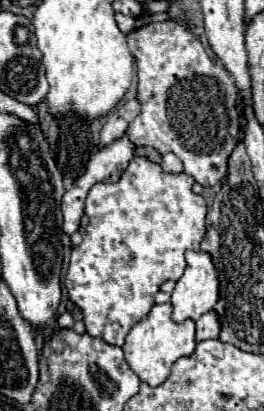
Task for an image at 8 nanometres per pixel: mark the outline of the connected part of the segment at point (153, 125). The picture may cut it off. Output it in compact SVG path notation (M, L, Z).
M175 21L147 23L143 27L127 33L129 49L135 57L137 67L137 95L141 103L139 115L129 123L127 137L137 147L153 147L161 155L175 153L183 165L185 173L193 177L203 187L213 187L227 175L227 161L239 143L239 113L237 113L237 89L233 77L217 63L213 63L199 39Z

